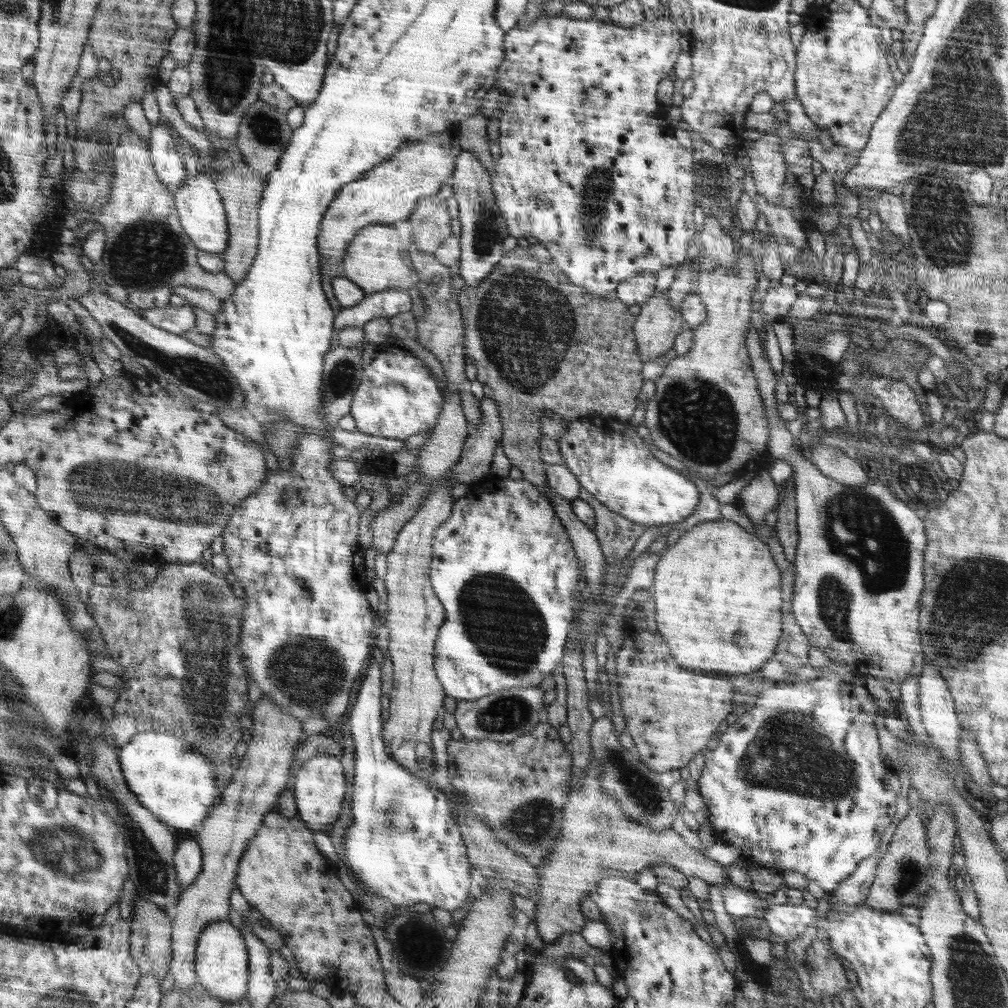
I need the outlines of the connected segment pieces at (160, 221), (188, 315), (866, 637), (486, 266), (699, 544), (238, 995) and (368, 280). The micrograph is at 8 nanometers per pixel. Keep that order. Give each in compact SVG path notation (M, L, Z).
M132 128L121 135L121 144L116 150L116 175L114 178L113 200L95 215L97 225L107 231L107 249L104 255L104 271L109 272L129 293L150 291L164 286L202 288L220 301L230 299L237 284L224 272L213 273L204 270L198 263L199 251L196 243L184 228L177 199L171 188L160 178L151 154L151 144Z
M187 303L184 306L158 307L153 309L141 309L141 315L152 322L154 326L164 328L176 334L185 334L188 330L196 329L196 311L194 304Z
M754 327L747 330L747 353L751 355L751 366L754 366L755 377L758 379L759 393L763 397L763 405L766 407L768 422L771 427L771 444L769 456L771 459L780 461L786 460L793 470L793 476L796 483L795 502L796 510L798 511L798 530L799 544L796 553L796 558L793 566L795 567L795 576L793 580L793 599L792 608L793 615L802 633L807 637L810 648L819 648L822 652L828 655L832 663L843 665L848 672L852 672L854 676L868 677L871 676L876 680L880 680L883 687L900 686L903 680L910 676L919 677L923 672L923 666L926 664L925 654L922 648L920 634L918 634L918 624L920 616L920 597L924 588L924 551L927 545L927 538L923 520L919 518L917 512L908 507L908 504L900 500L889 488L878 479L870 479L865 485L848 486L841 482L836 482L836 479L828 478L814 462L810 462L800 451L800 447L793 443L792 435L785 425L786 421L779 415L777 406L779 406L774 397L774 389L776 385L775 373L770 363L768 363L767 355L763 346L763 341L758 335L759 331Z
M462 152L455 163L455 172L451 176L451 186L454 190L459 206L459 220L462 233L459 236L461 259L459 260L459 274L466 285L478 286L498 264L506 253L502 247L502 240L508 238L509 230L504 215L497 207L492 190L491 172L480 166L480 162L470 152Z
M723 518L694 526L667 548L658 562L652 588L656 622L660 622L660 634L664 642L668 642L676 662L692 670L729 675L758 671L772 658L782 630L780 569L770 556L771 550L754 534L748 534L738 524Z
M216 921L200 933L196 953L196 975L200 986L207 994L222 1004L232 1004L244 1000L251 981L250 962L244 946L242 933L229 921Z
M373 224L365 226L348 243L343 256L346 278L355 282L366 295L379 293L386 289L404 289L408 291L419 282L419 273L415 269L408 246L400 240L392 225Z

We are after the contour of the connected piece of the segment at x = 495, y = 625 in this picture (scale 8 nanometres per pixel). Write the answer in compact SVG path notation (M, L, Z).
M512 478L516 490L508 490L504 486L502 492L496 494L484 494L484 496L465 496L456 499L455 509L452 516L448 517L448 522L440 526L440 534L436 534L436 562L432 562L432 586L436 586L436 594L440 594L440 602L446 608L446 620L442 623L436 638L434 647L434 670L436 676L447 691L449 696L457 701L476 701L479 698L487 697L490 694L498 693L499 690L514 689L519 687L538 687L538 684L560 664L560 658L564 656L564 644L568 642L568 632L570 632L571 622L575 608L581 605L578 598L580 592L578 588L578 556L571 543L571 538L567 534L562 520L555 514L554 508L548 502L543 490L539 489L533 482Z

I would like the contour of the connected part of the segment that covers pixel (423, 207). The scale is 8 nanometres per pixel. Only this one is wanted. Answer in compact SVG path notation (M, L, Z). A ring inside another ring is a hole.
M436 194L419 198L418 206L412 212L407 221L412 225L411 241L422 252L436 252L443 240L446 240L451 234L450 230L450 214L446 210L444 200L440 199Z

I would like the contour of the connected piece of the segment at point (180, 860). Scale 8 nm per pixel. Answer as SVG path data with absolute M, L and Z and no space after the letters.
M193 831L192 837L181 842L175 856L179 882L183 886L182 894L197 881L202 861L202 851L198 844L195 831Z

